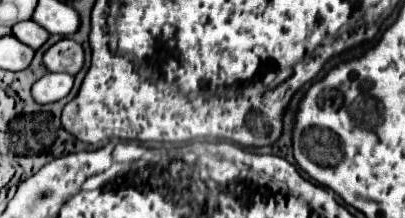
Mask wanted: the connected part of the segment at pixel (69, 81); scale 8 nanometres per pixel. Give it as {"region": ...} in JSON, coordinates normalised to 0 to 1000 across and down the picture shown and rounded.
{"region":[[[114,339],[104,349],[84,394],[84,459],[94,459],[94,477],[114,477],[114,468],[138,468],[153,459],[158,440],[173,431],[183,394],[183,358],[173,339]]]}

